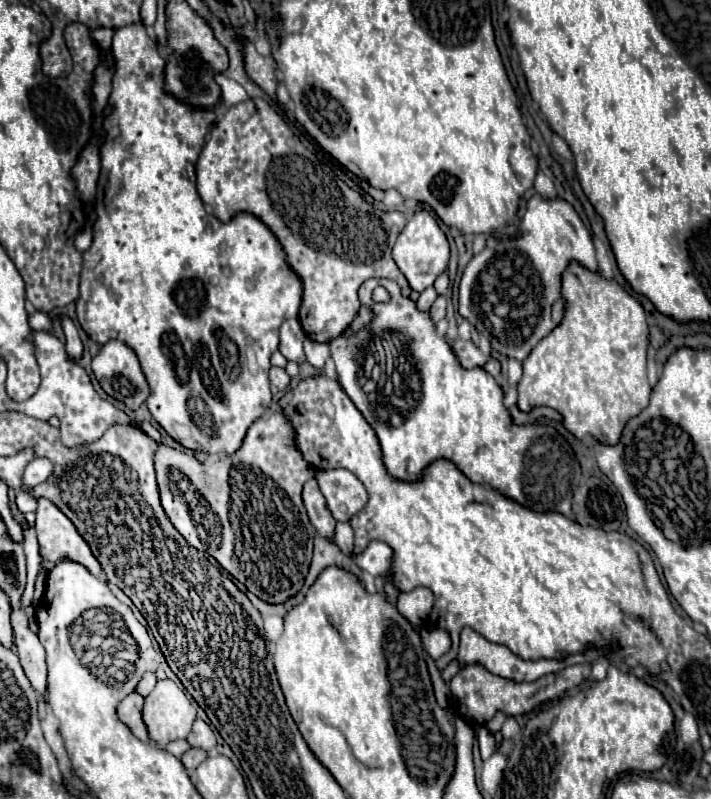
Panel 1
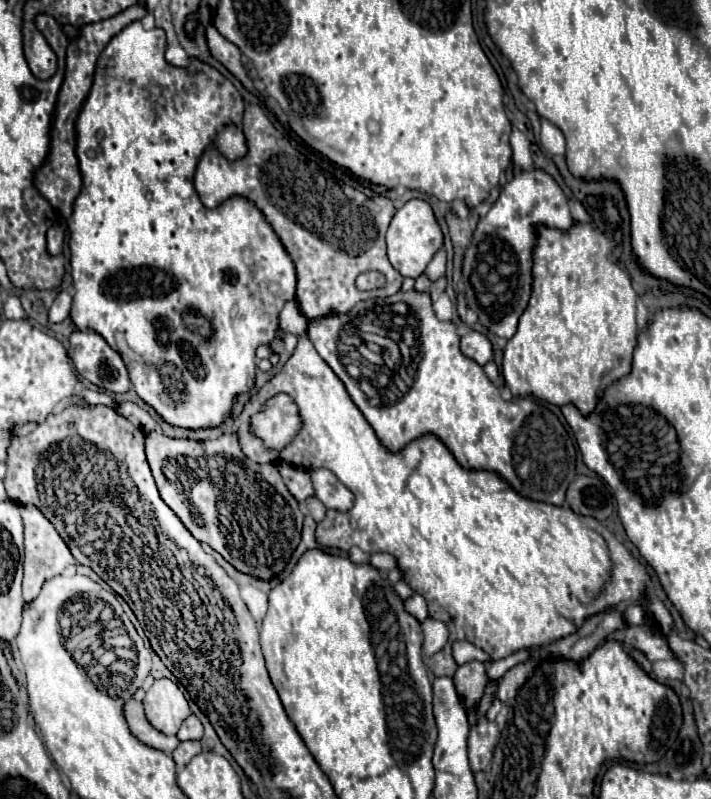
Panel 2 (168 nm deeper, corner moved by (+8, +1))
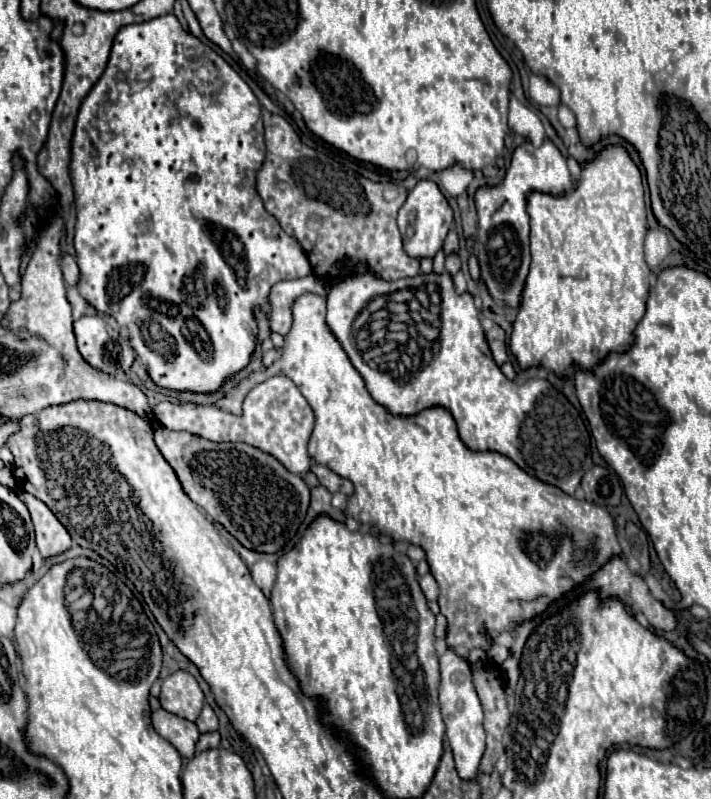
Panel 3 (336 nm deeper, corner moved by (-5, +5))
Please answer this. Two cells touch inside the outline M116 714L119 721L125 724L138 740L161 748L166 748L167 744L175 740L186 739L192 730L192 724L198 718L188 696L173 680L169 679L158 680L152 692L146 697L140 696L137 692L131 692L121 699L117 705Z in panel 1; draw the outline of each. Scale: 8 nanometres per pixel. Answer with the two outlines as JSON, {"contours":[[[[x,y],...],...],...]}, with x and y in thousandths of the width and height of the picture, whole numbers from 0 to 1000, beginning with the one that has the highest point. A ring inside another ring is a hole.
{"contours":[[[[232,850],[222,851],[214,866],[203,872],[200,897],[214,932],[233,936],[235,931],[246,926],[263,924],[278,895],[259,865],[253,864],[243,851]]],[[[187,865],[170,875],[170,879],[165,882],[163,894],[167,902],[176,906],[194,926],[212,930],[200,897],[201,880],[203,871],[197,871],[193,866]]]]}

